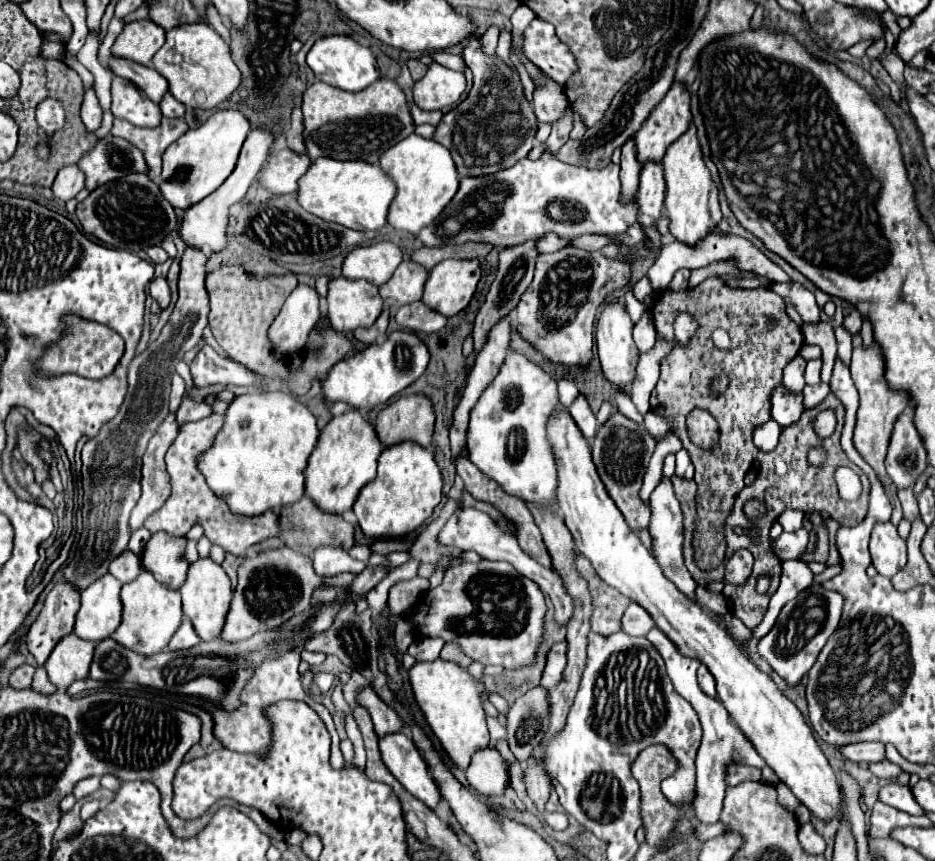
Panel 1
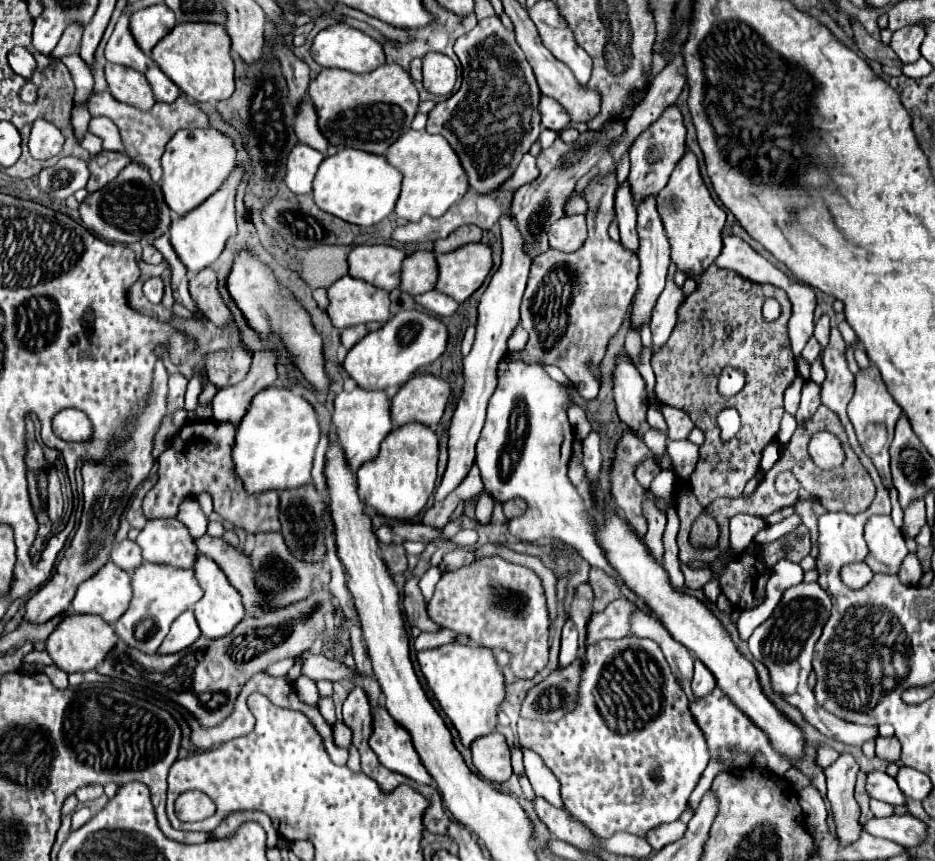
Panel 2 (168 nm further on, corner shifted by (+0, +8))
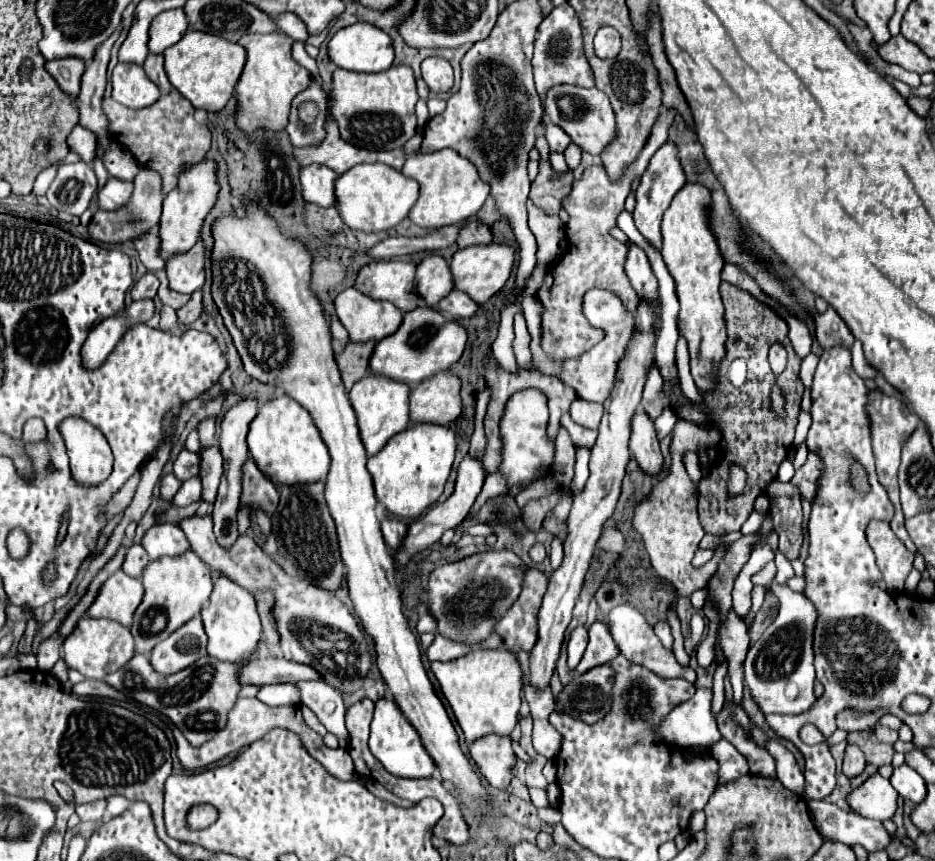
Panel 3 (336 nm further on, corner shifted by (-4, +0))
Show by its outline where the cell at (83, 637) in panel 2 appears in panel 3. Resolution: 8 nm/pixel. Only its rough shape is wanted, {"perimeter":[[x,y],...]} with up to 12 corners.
{"perimeter":[[82,618],[62,644],[68,668],[102,680],[134,656],[130,628]]}

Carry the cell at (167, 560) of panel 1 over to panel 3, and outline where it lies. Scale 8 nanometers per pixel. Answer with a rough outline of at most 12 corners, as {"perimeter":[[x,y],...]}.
{"perimeter":[[154,524],[142,538],[150,560],[190,548],[180,526]]}

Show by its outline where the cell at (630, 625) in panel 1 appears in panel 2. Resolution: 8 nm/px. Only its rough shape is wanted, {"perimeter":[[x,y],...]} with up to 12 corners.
{"perimeter":[[630,600],[594,612],[586,644],[630,632]]}

